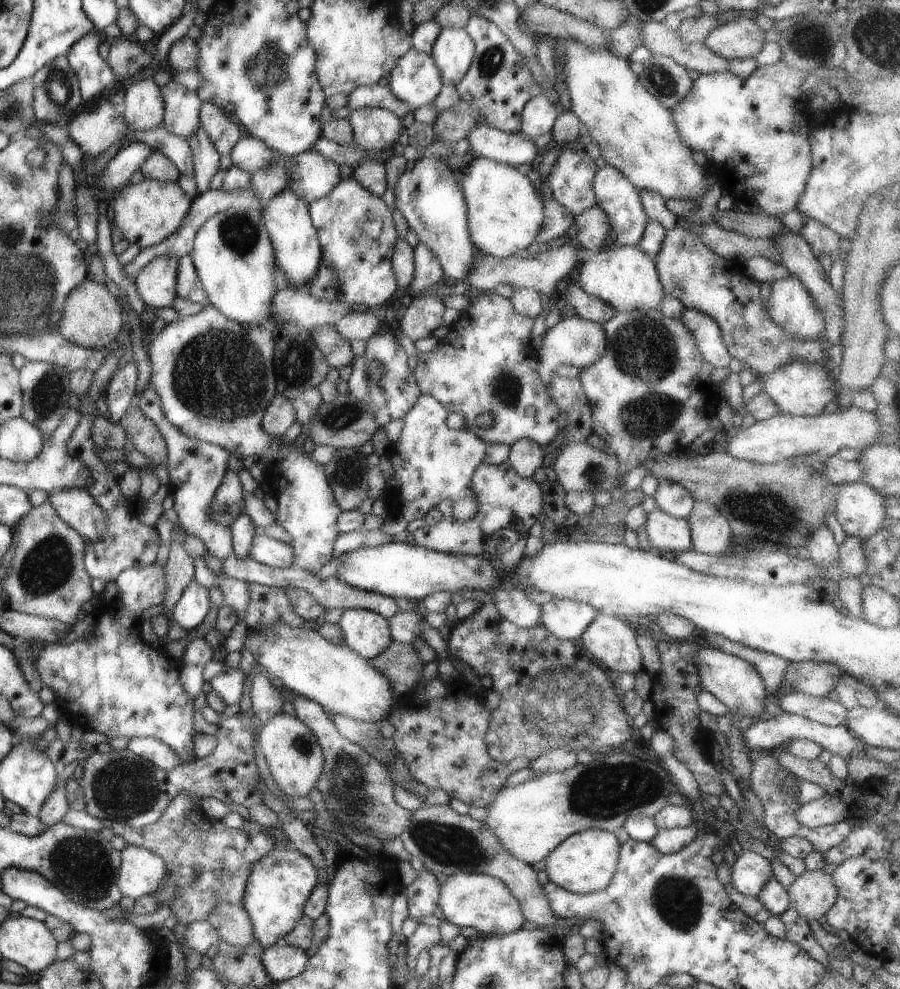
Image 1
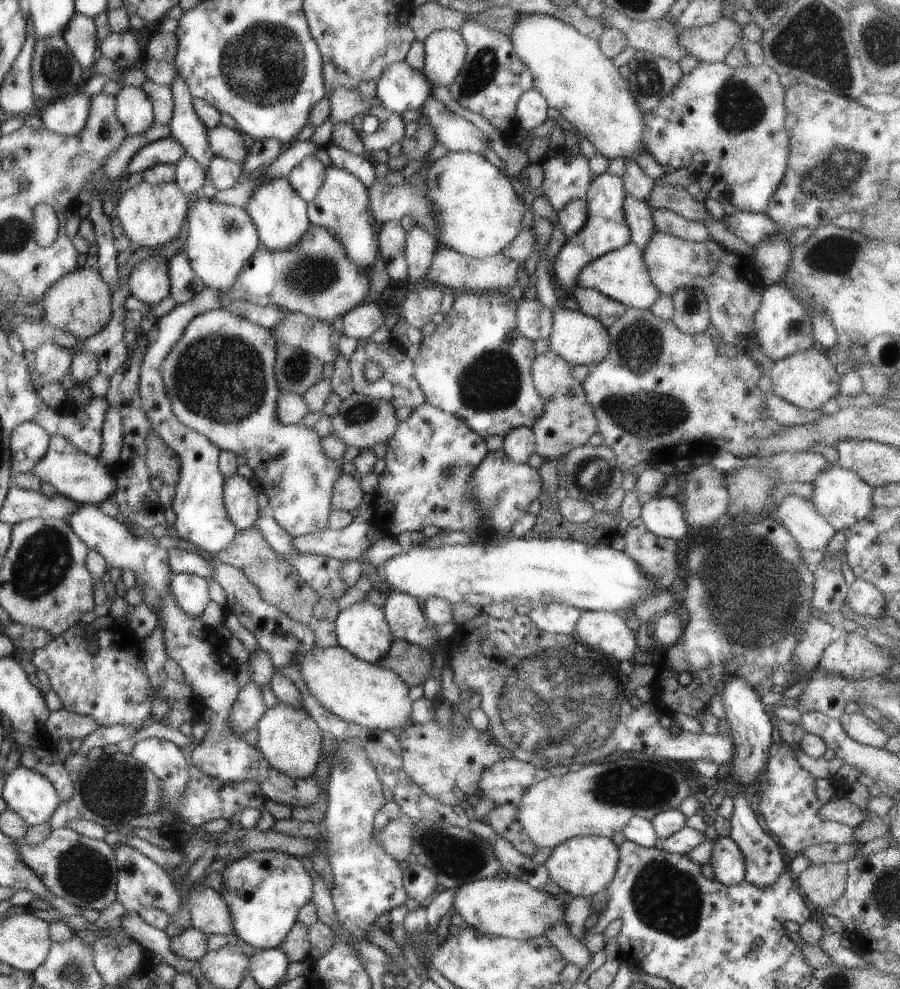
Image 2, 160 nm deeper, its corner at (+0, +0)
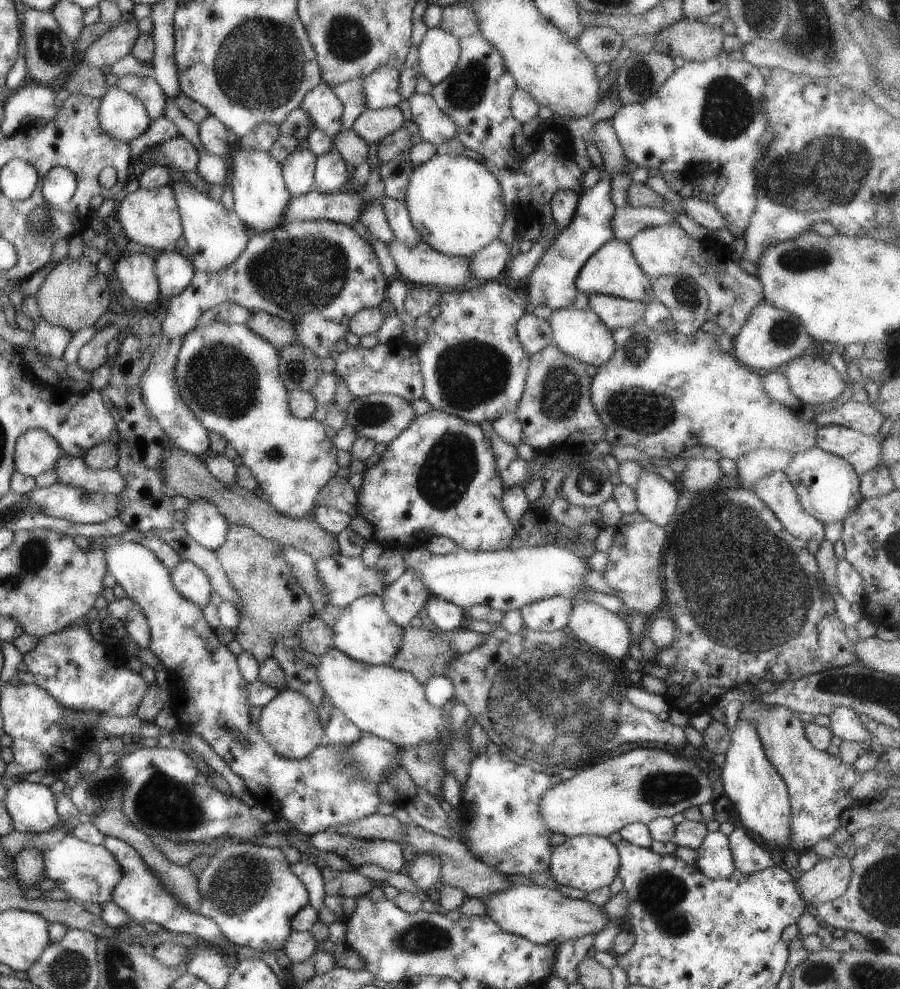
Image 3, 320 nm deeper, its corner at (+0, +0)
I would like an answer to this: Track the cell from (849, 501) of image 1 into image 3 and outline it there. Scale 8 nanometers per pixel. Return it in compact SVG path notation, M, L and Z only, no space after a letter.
M818 447L792 454L787 475L796 489L802 508L811 517L824 524L842 521L864 500L859 491L859 474L843 458Z

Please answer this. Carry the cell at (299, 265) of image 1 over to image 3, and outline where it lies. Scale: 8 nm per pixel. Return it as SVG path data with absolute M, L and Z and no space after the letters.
M236 144L228 154L230 163L230 179L228 187L231 187L234 197L234 210L237 215L245 222L250 229L256 229L257 233L271 231L278 228L284 220L284 211L289 207L291 201L290 191L286 188L281 164L278 163L270 152L242 149L242 146Z

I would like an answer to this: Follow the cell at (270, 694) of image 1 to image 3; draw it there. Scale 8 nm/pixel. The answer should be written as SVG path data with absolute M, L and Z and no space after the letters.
M230 525L224 544L215 553L231 587L243 600L235 639L258 664L263 663L273 656L275 642L281 636L294 637L299 626L314 616L310 599L286 562L283 546L260 536L250 527Z

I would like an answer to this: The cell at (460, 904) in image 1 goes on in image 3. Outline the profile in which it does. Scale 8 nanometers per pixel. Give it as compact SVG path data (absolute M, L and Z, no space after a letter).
M540 885L512 886L507 891L491 895L482 901L488 908L488 915L506 932L511 932L539 945L554 945L583 936L597 935L610 922L604 907L586 899L571 899L562 890L549 889Z

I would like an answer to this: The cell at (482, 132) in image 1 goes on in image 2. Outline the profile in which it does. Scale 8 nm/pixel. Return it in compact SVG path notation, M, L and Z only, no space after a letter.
M430 96L422 104L427 124L432 128L436 142L444 144L450 151L483 154L490 149L490 140L472 122L449 111L440 101Z

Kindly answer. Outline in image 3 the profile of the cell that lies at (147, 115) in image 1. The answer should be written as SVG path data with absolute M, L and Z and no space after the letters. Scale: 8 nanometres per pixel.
M117 86L109 87L99 105L100 126L114 140L129 143L144 134L152 122L142 102Z

